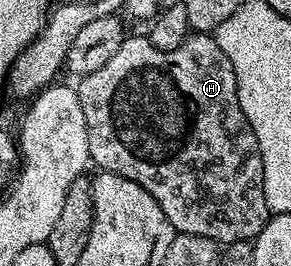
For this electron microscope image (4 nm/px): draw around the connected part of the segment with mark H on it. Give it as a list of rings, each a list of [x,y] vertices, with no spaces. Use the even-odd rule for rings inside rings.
[[[191,34],[187,36],[184,43],[176,46],[176,50],[171,52],[156,50],[156,46],[152,46],[152,42],[145,35],[127,35],[120,50],[116,50],[116,54],[112,54],[112,58],[108,58],[108,62],[104,62],[104,66],[100,66],[100,70],[92,70],[92,74],[81,77],[77,81],[76,91],[78,105],[84,110],[84,122],[88,126],[88,150],[91,161],[95,165],[98,163],[97,167],[101,171],[123,176],[144,186],[144,190],[148,190],[148,194],[152,194],[152,198],[156,198],[160,210],[164,210],[164,218],[168,218],[175,233],[216,240],[222,246],[229,246],[241,240],[253,242],[258,239],[262,227],[266,225],[266,221],[272,215],[268,202],[264,198],[262,155],[260,146],[256,142],[256,134],[252,134],[252,130],[246,124],[244,110],[240,110],[240,98],[236,90],[236,74],[232,70],[232,62],[228,62],[224,50],[220,50],[213,35]]]

